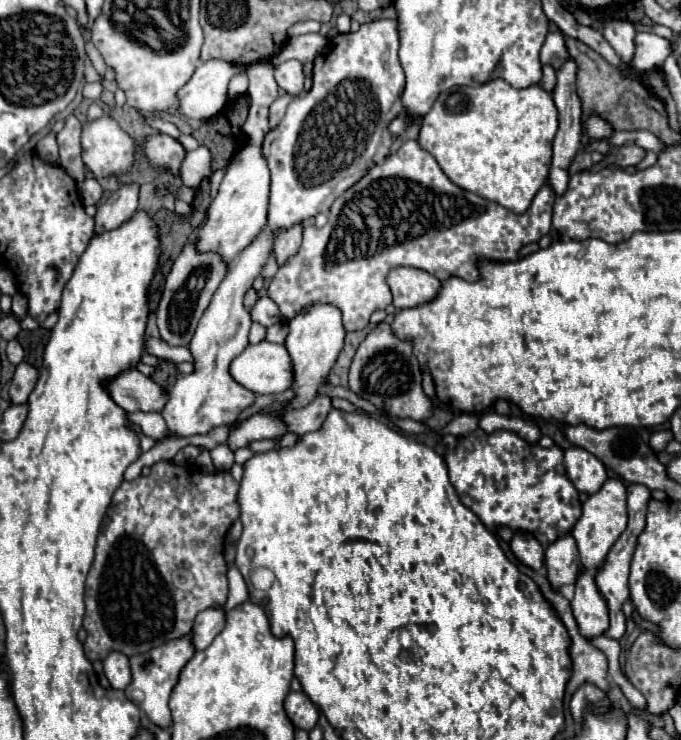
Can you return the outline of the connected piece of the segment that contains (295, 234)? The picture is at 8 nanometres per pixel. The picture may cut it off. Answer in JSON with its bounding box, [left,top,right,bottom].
[274,226,302,264]

